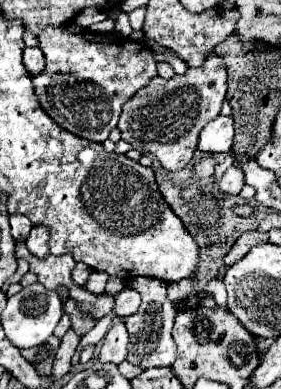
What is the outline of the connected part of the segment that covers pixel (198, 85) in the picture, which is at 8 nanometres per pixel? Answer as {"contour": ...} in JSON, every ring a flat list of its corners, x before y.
{"contour":[[213,51,209,59,201,67,187,69,185,75,173,75,171,79,153,77,149,87,137,91,133,99,129,99,119,117,121,139,131,143,137,151,151,153,159,159,163,169,179,171,183,169,197,149,199,131,207,121,215,119,221,111,227,93,227,73,223,59]]}

